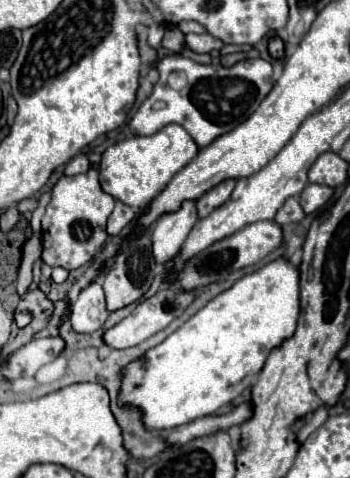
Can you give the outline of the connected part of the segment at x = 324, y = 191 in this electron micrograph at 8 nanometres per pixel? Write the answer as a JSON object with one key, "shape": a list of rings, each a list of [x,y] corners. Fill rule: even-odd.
{"shape":[[[309,183],[309,185],[303,189],[301,197],[299,197],[299,199],[301,199],[301,207],[303,207],[305,213],[313,213],[313,211],[317,211],[319,207],[323,207],[323,205],[329,201],[331,195],[333,195],[333,189],[331,189],[331,187]]]}

